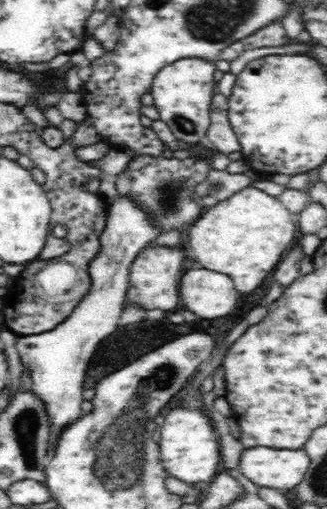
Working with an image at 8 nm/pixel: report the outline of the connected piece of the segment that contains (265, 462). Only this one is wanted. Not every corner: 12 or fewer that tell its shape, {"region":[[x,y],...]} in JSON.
{"region":[[257,446],[237,468],[257,487],[291,491],[311,469],[300,449]]}

